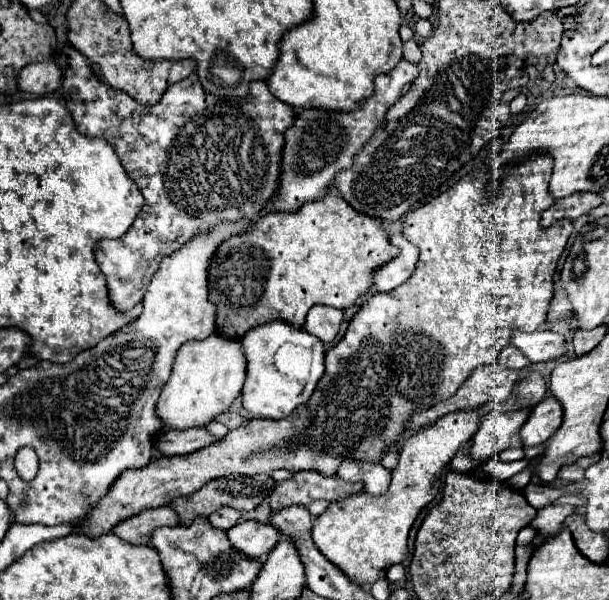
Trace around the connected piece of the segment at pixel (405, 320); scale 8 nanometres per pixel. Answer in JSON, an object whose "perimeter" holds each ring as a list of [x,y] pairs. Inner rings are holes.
{"perimeter":[[[536,154],[516,168],[506,168],[498,198],[492,204],[488,202],[488,176],[490,168],[482,164],[472,176],[462,178],[436,200],[406,214],[404,236],[420,250],[420,260],[412,278],[396,290],[370,296],[362,304],[358,314],[350,320],[344,338],[326,352],[326,372],[306,404],[298,406],[282,420],[250,420],[248,426],[230,430],[226,438],[198,452],[186,456],[160,456],[144,468],[126,470],[90,514],[80,520],[80,532],[92,538],[108,534],[116,524],[146,508],[166,506],[174,498],[190,496],[190,492],[196,492],[206,482],[230,474],[254,476],[260,472],[272,474],[284,468],[290,472],[316,470],[322,476],[334,476],[338,464],[346,458],[378,464],[384,452],[400,442],[414,414],[454,396],[474,368],[496,362],[504,346],[510,344],[514,330],[532,332],[540,328],[540,324],[546,322],[548,306],[554,296],[558,260],[572,234],[570,220],[558,220],[548,230],[540,226],[542,212],[554,204],[548,192],[552,156]],[[400,376],[404,376],[404,396],[398,392]]]}

